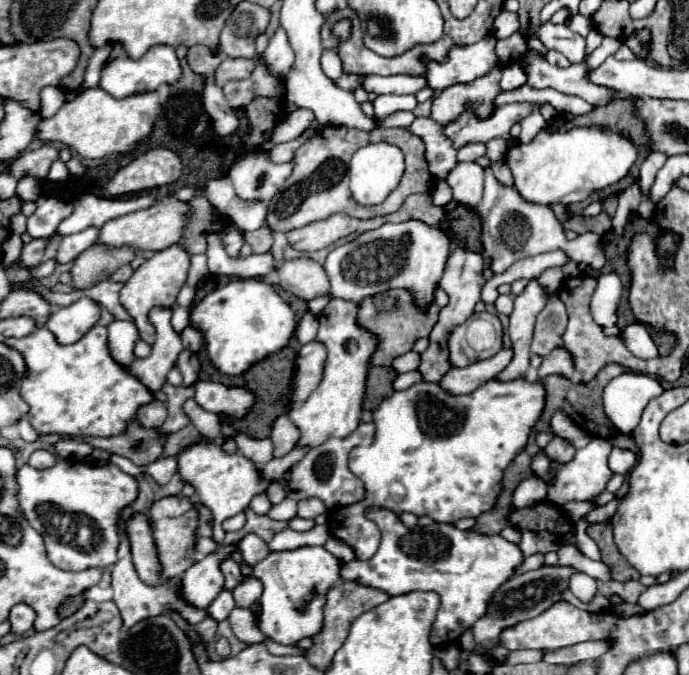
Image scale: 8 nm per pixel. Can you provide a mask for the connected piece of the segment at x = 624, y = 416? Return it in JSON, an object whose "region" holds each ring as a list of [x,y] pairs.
{"region":[[[620,374],[604,388],[604,412],[620,434],[632,434],[644,406],[664,392],[658,378],[646,374]]]}

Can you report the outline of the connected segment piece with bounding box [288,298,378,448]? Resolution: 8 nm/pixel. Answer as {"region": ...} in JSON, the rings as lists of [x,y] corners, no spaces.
{"region":[[[332,300],[320,312],[320,328],[318,342],[326,346],[326,362],[324,374],[318,388],[308,396],[308,400],[300,406],[294,406],[288,412],[292,424],[300,430],[298,448],[302,446],[318,446],[328,436],[348,436],[356,430],[362,416],[362,398],[366,390],[366,374],[370,368],[370,356],[376,350],[378,340],[364,328],[356,324],[356,304],[344,300]]]}

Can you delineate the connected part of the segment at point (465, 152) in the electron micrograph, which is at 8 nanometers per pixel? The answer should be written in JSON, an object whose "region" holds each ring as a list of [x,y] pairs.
{"region":[[[468,144],[468,146],[462,146],[460,150],[458,150],[458,162],[472,162],[472,160],[476,160],[476,158],[480,158],[480,156],[484,156],[484,144]]]}

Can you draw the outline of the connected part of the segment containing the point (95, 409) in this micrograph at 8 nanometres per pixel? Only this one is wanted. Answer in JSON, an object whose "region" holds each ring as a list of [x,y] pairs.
{"region":[[[92,326],[84,338],[76,340],[74,344],[58,344],[50,330],[38,328],[36,332],[24,338],[8,338],[8,346],[14,346],[28,364],[28,376],[22,382],[22,398],[30,404],[30,412],[26,414],[28,422],[40,434],[62,434],[62,436],[116,436],[122,434],[126,424],[136,418],[136,410],[142,404],[154,400],[150,390],[142,386],[134,376],[130,376],[120,364],[116,364],[108,352],[106,342],[106,328]]]}

